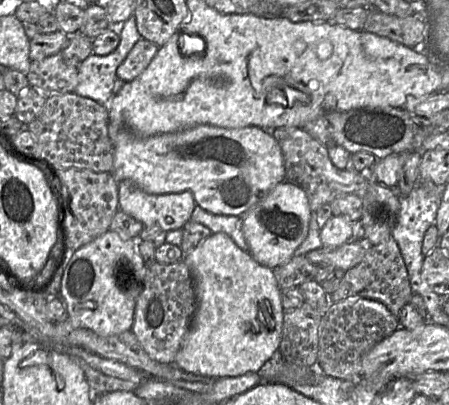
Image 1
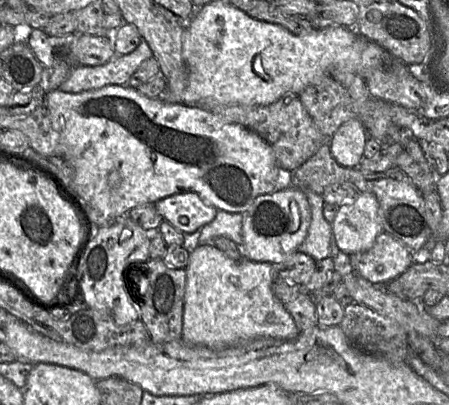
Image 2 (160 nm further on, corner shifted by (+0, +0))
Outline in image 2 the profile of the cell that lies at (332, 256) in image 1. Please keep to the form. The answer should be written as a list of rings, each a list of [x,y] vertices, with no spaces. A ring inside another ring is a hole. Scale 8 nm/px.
[[[385,232],[369,250],[350,254],[349,260],[353,271],[378,286],[386,286],[415,262],[413,252]]]

